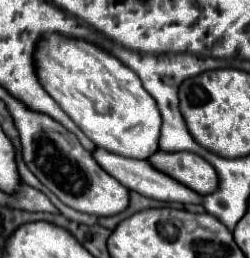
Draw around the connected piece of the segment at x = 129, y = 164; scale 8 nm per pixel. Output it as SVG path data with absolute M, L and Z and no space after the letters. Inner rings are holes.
M97 148L93 156L125 188L135 190L147 198L181 204L199 204L201 200L197 192L185 188L175 180L169 180L169 176L161 176L161 172L155 172L155 168L147 164L147 160L125 158L119 154L111 154L103 148Z

